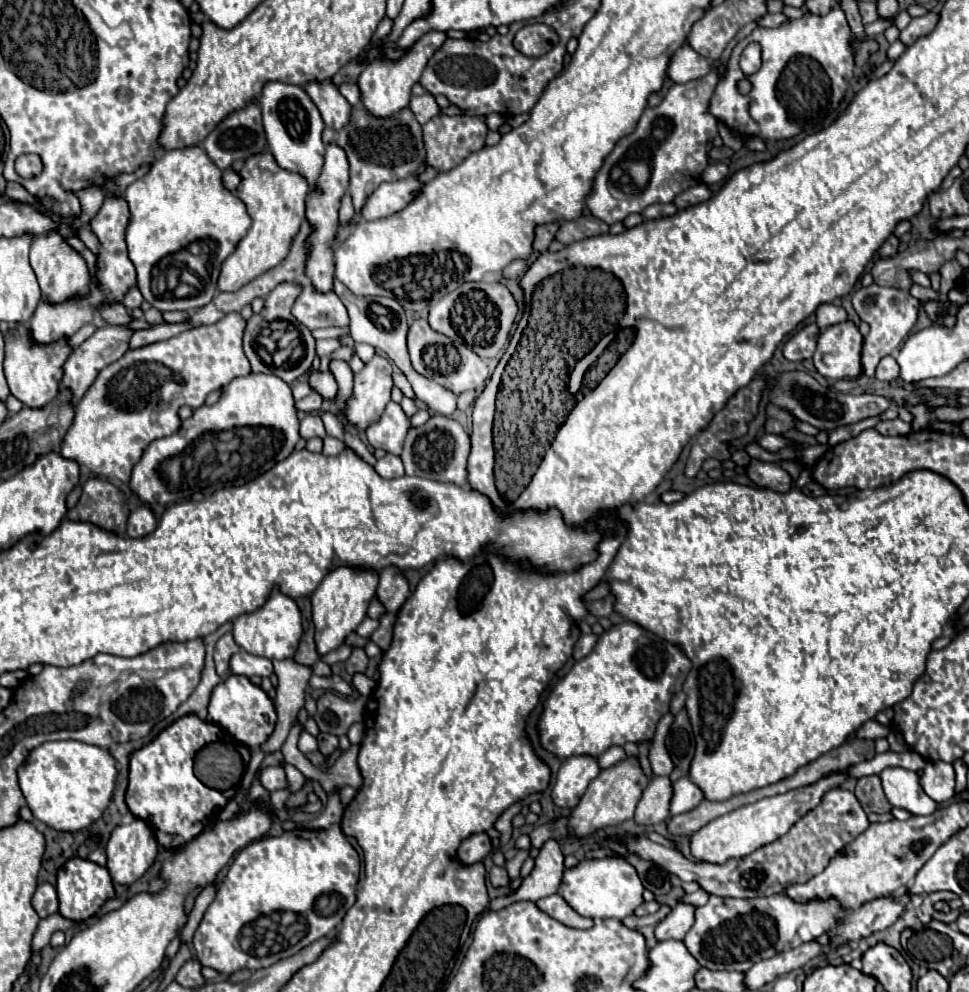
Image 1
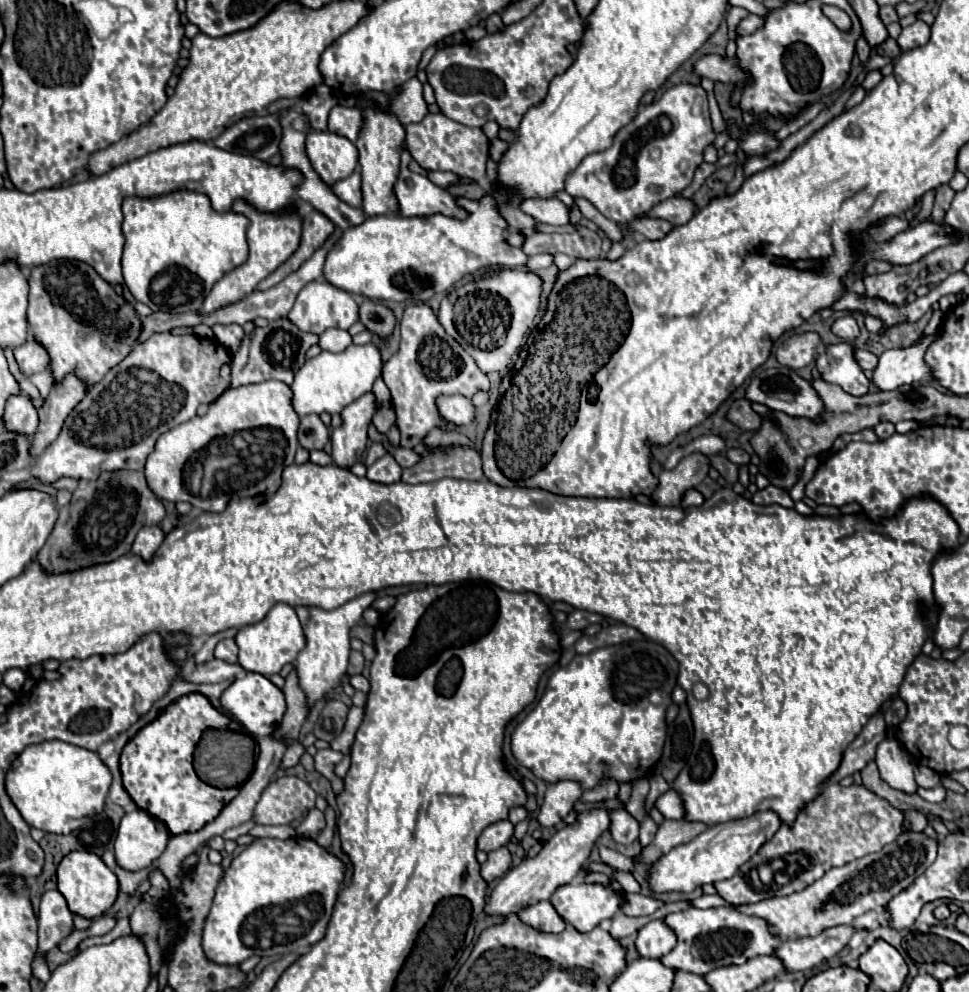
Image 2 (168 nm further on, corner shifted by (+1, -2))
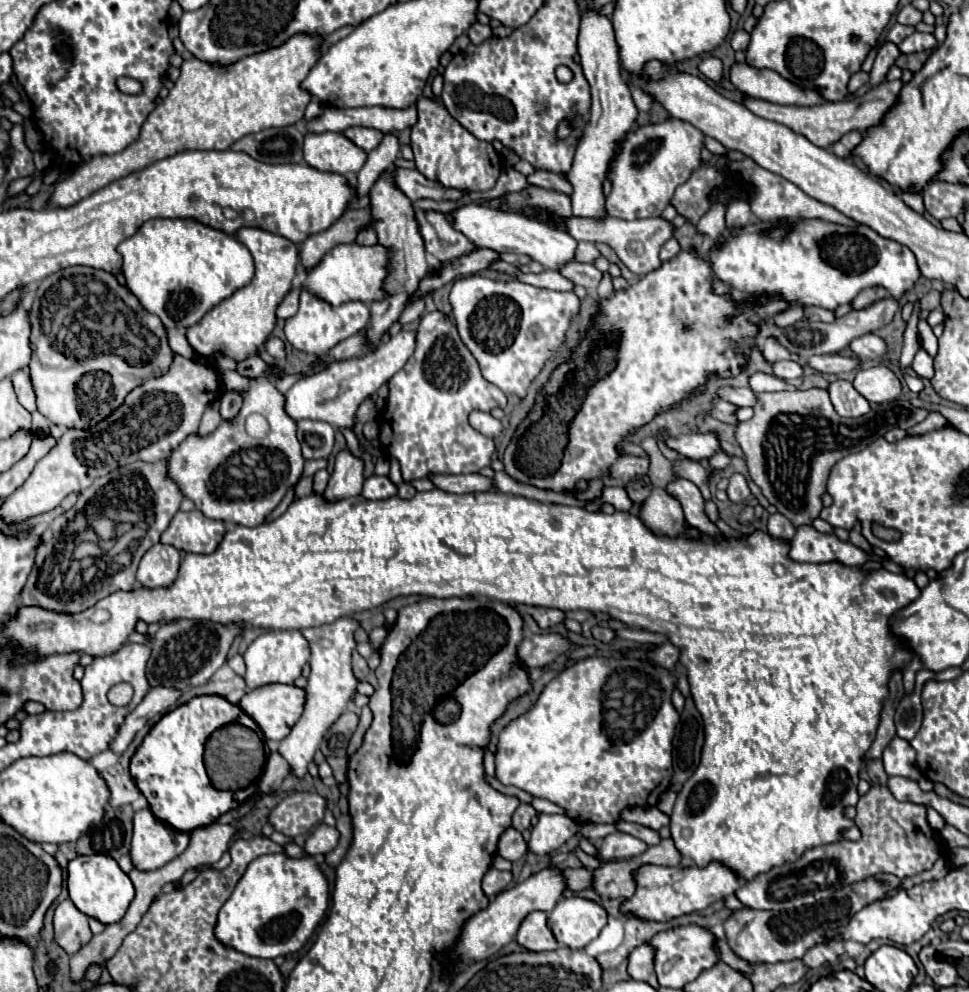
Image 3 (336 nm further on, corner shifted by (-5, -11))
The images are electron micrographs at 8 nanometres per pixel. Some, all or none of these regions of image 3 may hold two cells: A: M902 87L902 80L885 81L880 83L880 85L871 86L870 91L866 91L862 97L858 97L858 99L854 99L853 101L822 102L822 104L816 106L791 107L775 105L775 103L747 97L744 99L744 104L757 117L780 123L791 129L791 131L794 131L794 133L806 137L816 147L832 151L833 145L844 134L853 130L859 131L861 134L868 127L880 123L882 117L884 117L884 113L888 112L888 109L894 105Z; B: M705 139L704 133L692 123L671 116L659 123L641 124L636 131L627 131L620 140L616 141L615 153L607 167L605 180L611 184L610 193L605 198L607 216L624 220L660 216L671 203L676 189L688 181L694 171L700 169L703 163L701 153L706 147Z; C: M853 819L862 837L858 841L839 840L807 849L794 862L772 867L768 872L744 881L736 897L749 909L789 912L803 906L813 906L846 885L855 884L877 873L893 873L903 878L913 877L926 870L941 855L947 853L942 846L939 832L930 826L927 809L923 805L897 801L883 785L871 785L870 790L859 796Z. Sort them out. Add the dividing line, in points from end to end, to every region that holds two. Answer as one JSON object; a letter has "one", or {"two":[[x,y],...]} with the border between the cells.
{"A":"one","B":"one","C":"one"}

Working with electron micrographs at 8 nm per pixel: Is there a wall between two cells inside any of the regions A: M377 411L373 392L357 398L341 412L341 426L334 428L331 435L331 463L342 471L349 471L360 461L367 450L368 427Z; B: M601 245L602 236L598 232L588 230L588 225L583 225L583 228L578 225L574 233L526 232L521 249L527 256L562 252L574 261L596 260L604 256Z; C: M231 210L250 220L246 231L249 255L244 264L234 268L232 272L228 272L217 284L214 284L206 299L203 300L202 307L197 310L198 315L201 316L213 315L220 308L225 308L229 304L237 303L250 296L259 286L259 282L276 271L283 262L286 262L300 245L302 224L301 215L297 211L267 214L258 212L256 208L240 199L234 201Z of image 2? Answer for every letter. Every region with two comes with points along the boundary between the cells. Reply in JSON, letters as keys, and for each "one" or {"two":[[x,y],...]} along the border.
{"A":"one","B":"one","C":"one"}

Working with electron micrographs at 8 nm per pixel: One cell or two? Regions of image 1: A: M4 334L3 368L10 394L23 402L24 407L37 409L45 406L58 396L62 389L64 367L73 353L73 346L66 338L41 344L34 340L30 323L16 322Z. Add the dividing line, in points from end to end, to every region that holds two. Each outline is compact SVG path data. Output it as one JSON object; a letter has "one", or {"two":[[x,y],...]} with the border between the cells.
{"A":"one"}

